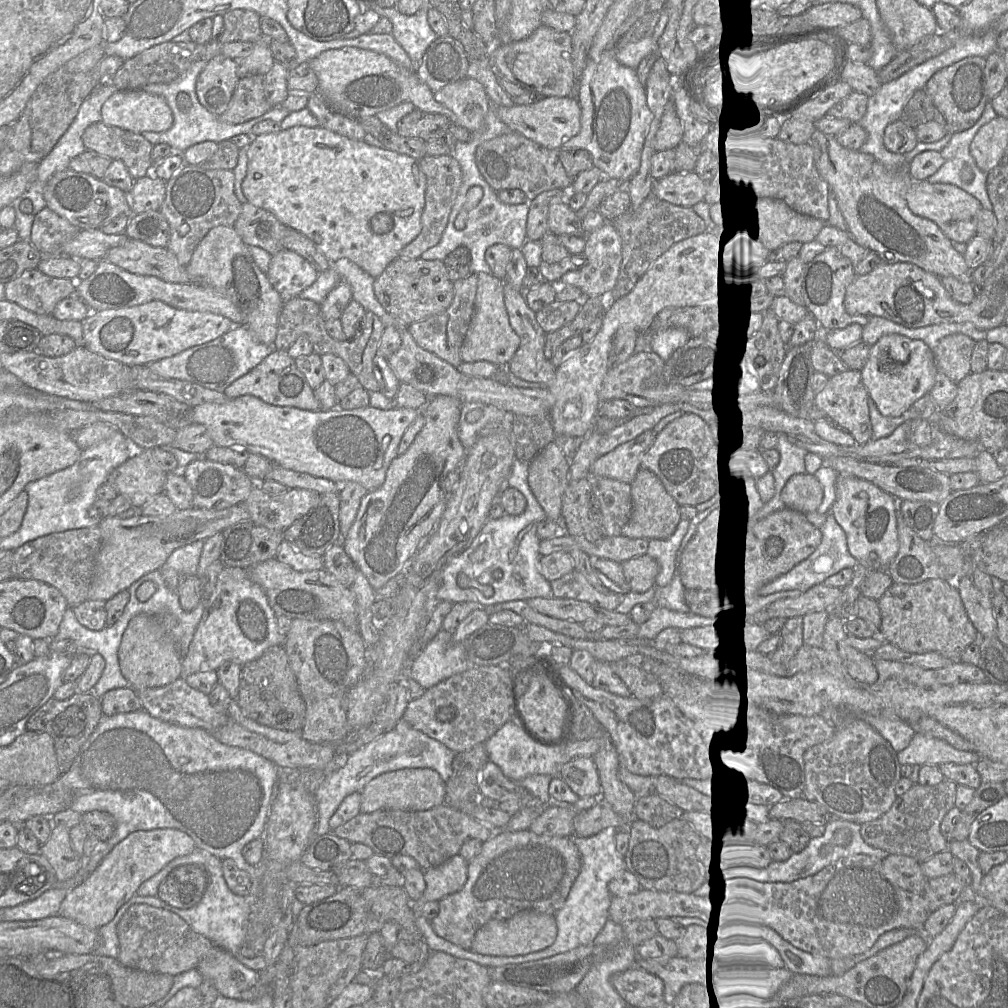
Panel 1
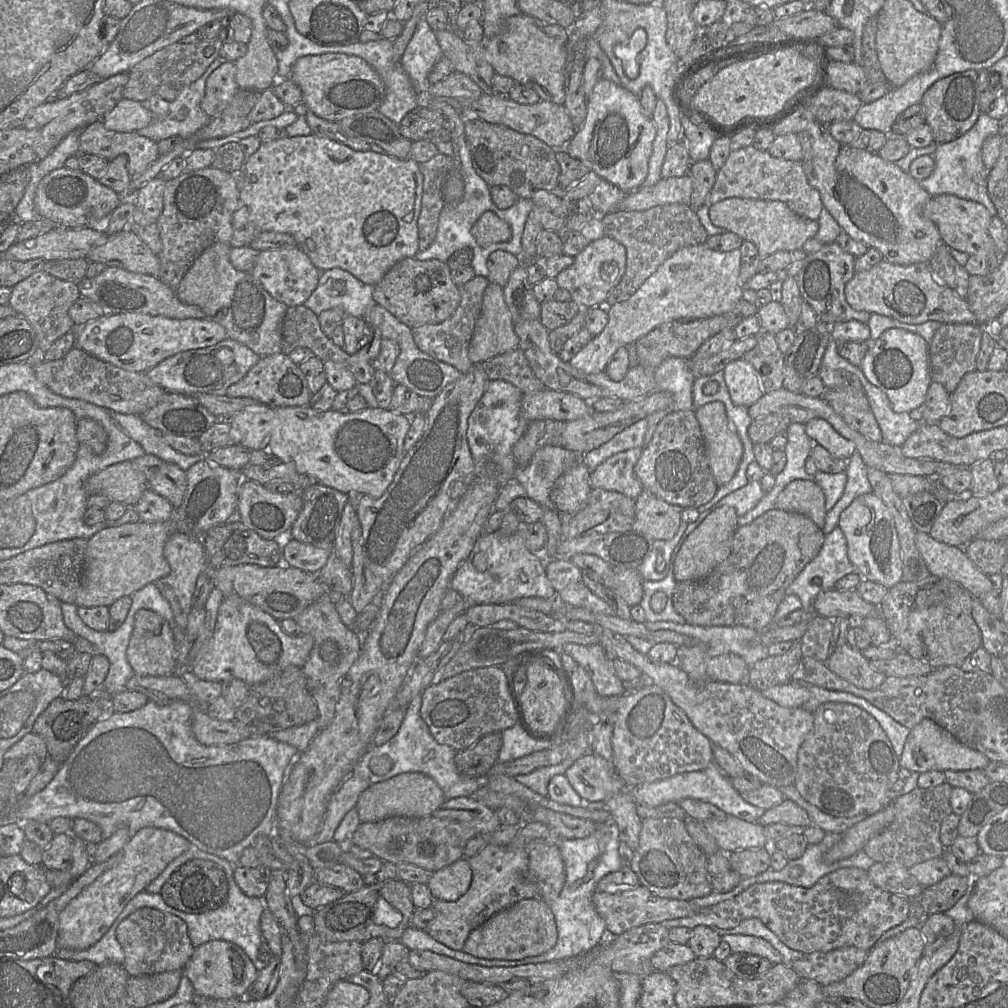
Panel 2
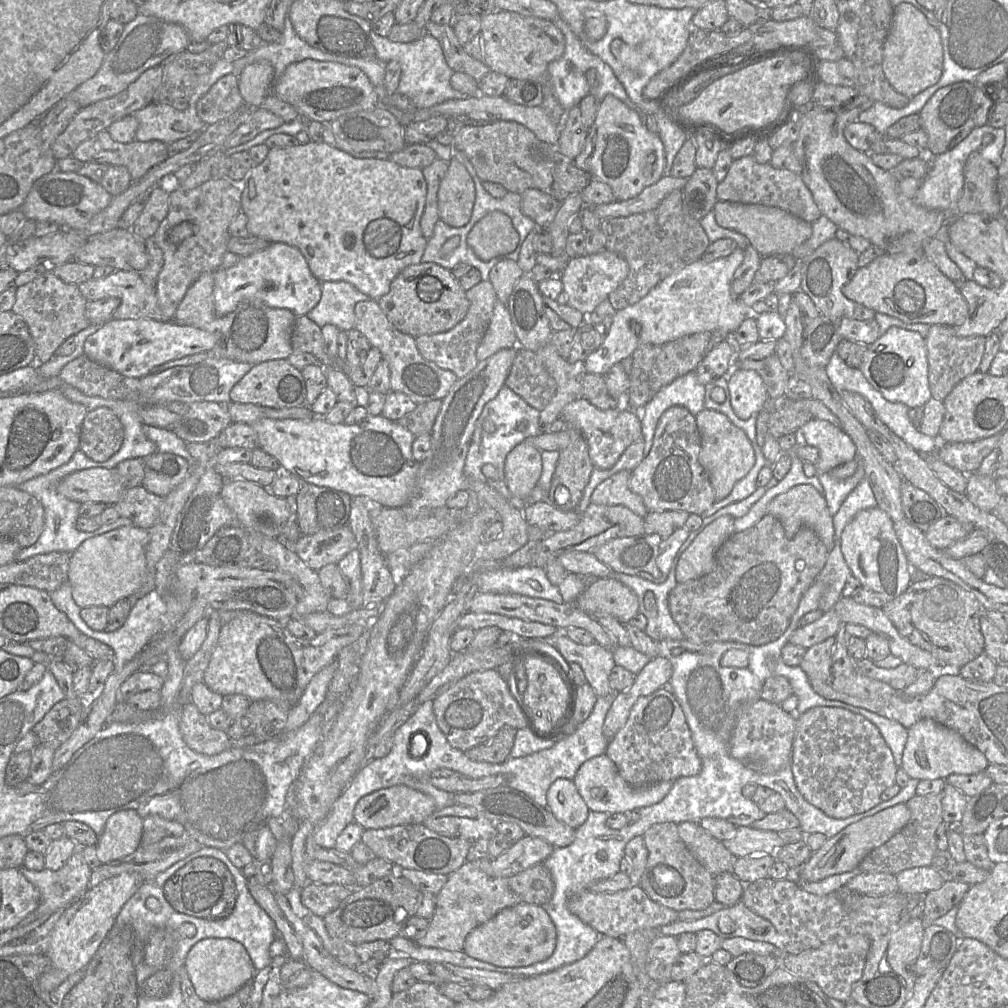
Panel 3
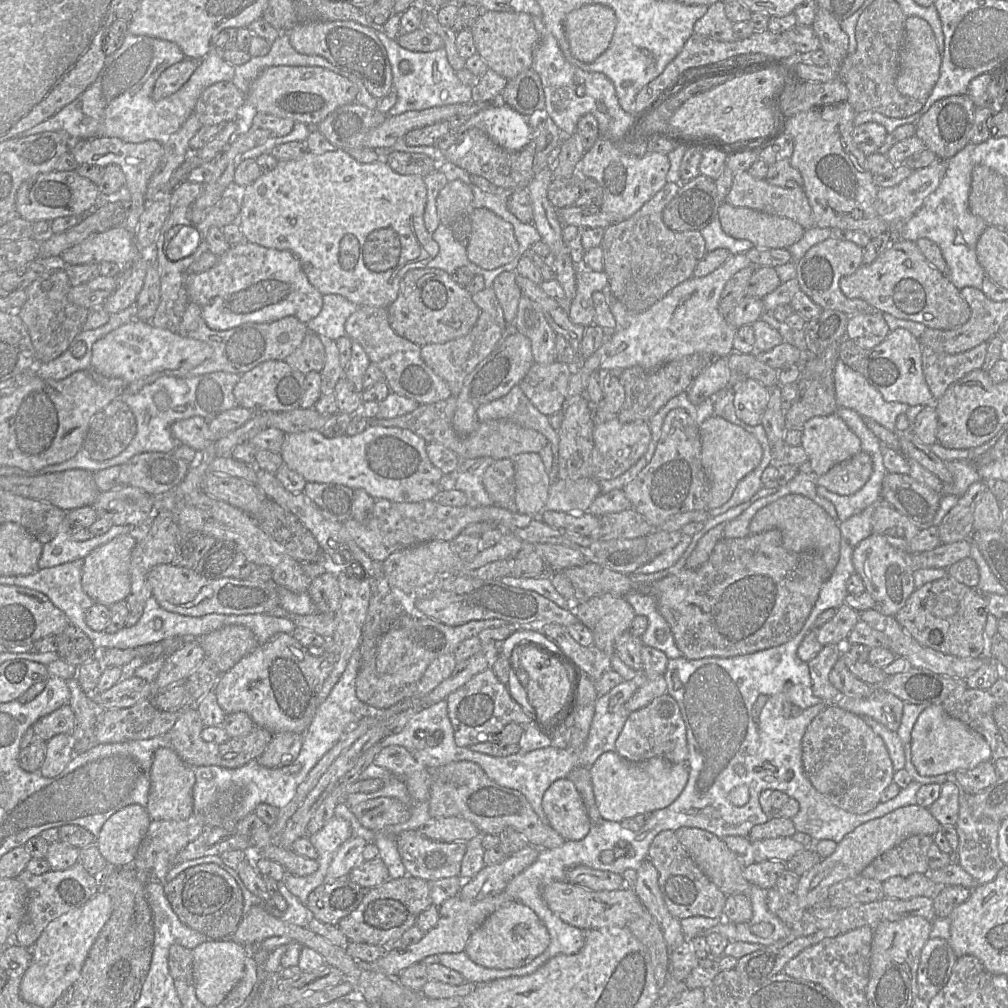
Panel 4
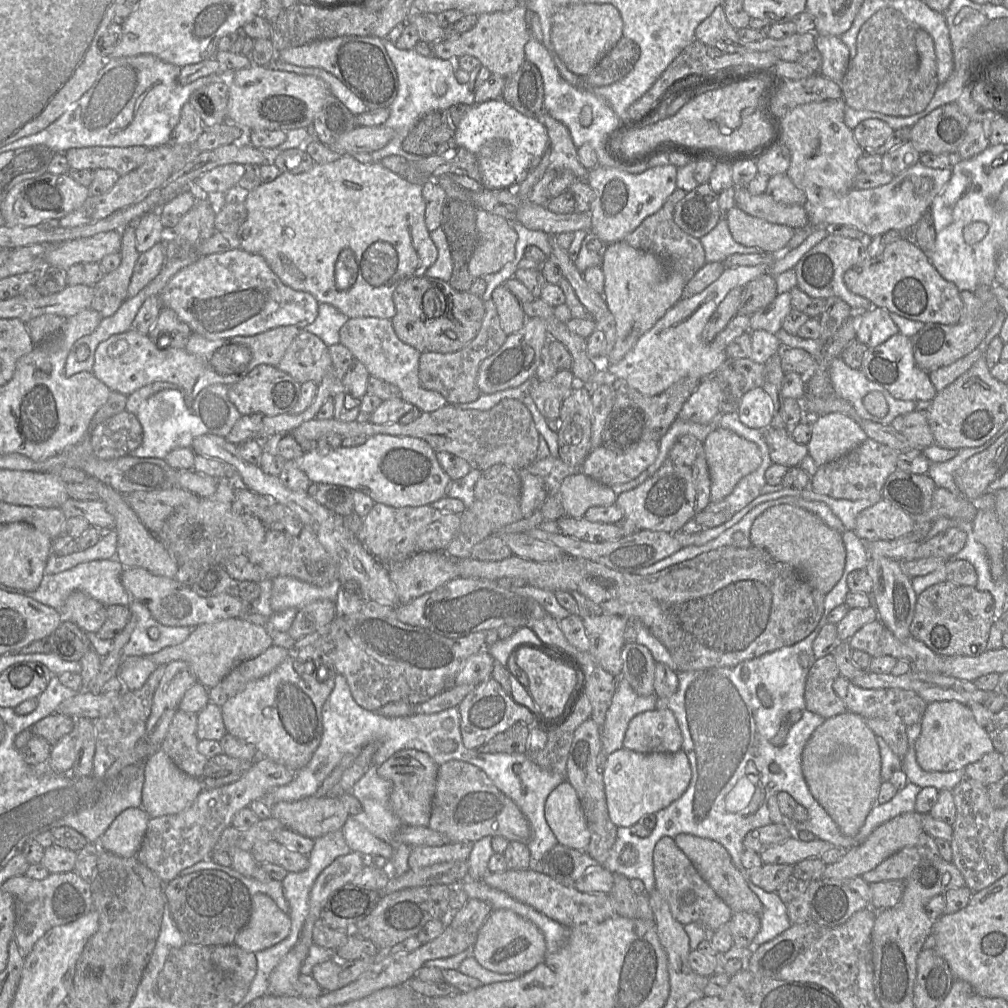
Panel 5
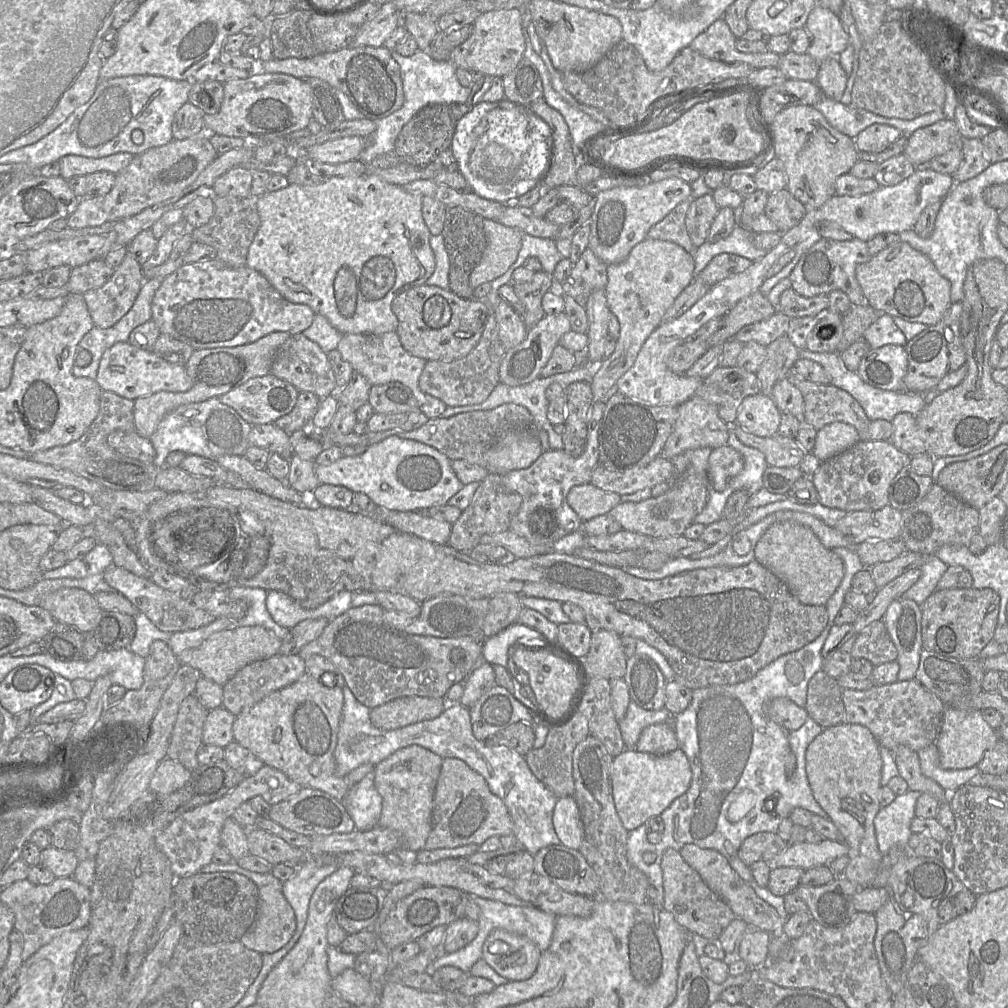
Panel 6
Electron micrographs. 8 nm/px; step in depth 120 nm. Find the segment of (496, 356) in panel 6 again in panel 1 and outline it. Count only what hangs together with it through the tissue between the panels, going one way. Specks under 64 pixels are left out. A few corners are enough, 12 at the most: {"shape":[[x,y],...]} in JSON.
{"shape":[[477,274],[454,281],[445,311],[408,326],[454,367],[474,315]]}

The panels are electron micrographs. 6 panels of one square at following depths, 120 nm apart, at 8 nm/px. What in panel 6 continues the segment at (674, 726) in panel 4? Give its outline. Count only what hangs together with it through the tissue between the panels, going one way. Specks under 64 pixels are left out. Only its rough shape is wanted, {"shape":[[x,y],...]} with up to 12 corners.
{"shape":[[666,722],[644,728],[635,749],[663,755],[678,749]]}

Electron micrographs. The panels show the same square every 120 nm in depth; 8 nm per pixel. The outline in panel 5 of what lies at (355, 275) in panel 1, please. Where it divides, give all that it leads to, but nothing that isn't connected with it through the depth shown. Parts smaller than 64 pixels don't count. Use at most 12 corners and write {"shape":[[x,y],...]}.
{"shape":[[319,303],[316,319],[303,330],[328,347],[340,342],[349,319],[328,303]]}

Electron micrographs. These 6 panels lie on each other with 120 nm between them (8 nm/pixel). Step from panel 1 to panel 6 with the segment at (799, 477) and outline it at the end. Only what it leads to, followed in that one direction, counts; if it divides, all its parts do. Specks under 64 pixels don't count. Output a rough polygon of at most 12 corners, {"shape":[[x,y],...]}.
{"shape":[[775,522],[755,560],[805,605],[825,606],[843,561],[810,528]]}

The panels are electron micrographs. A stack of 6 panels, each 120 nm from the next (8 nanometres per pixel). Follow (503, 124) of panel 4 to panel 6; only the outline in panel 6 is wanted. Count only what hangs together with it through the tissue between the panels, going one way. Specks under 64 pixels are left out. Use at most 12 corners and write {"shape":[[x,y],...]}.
{"shape":[[480,102],[457,121],[457,169],[511,204],[551,162],[529,106]]}

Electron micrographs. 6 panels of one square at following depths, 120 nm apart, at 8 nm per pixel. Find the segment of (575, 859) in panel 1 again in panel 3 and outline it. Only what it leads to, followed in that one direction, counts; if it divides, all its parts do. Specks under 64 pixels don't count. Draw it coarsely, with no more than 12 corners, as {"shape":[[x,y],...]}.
{"shape":[[491,859],[448,875],[418,945],[462,951],[504,908],[545,904],[543,863],[492,877]]}

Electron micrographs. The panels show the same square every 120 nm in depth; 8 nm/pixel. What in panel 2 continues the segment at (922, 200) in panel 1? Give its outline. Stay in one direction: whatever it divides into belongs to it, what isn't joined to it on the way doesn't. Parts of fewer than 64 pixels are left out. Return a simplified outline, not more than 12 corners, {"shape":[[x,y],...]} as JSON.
{"shape":[[932,196],[923,215],[943,243],[968,255],[995,250],[982,204]]}

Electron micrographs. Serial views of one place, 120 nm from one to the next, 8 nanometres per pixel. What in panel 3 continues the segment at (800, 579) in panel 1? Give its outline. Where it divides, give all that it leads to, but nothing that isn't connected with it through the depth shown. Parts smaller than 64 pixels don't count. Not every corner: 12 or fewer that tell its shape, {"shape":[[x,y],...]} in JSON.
{"shape":[[840,543],[828,552],[815,580],[824,584],[818,609],[825,613],[842,597],[852,572]]}

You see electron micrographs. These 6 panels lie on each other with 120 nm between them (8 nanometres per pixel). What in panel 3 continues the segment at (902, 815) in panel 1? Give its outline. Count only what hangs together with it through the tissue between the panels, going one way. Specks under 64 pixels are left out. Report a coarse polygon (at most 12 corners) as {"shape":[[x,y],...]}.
{"shape":[[942,793],[905,803],[908,823],[859,864],[893,875],[932,865]]}

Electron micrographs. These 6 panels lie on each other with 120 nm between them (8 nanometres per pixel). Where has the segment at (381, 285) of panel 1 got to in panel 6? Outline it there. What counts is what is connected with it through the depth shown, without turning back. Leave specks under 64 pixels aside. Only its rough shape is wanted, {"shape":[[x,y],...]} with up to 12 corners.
{"shape":[[423,284],[392,301],[404,349],[465,357],[490,307]]}

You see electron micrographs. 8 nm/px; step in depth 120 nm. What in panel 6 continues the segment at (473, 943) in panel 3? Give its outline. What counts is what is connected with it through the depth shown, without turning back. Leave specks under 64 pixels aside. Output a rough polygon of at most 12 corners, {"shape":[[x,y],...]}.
{"shape":[[494,929],[482,959],[509,981],[529,979],[541,951]]}

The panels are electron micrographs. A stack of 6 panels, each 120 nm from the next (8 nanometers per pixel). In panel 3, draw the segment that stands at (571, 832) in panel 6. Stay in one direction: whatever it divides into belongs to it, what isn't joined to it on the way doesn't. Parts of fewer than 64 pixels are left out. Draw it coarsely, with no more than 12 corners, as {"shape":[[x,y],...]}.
{"shape":[[556,779],[547,808],[577,830],[589,808],[573,780]]}

